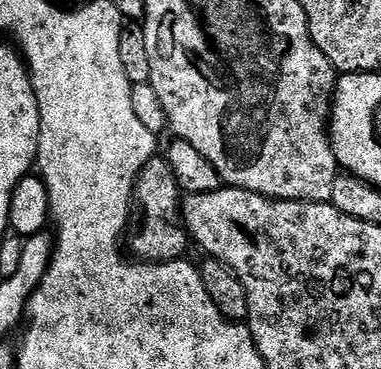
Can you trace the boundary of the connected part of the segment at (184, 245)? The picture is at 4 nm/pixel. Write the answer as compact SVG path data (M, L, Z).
M154 155L143 167L133 188L133 207L135 224L127 245L133 248L132 256L142 261L180 261L191 249L189 230L181 217L183 194L177 186L175 171L171 171L164 156Z

